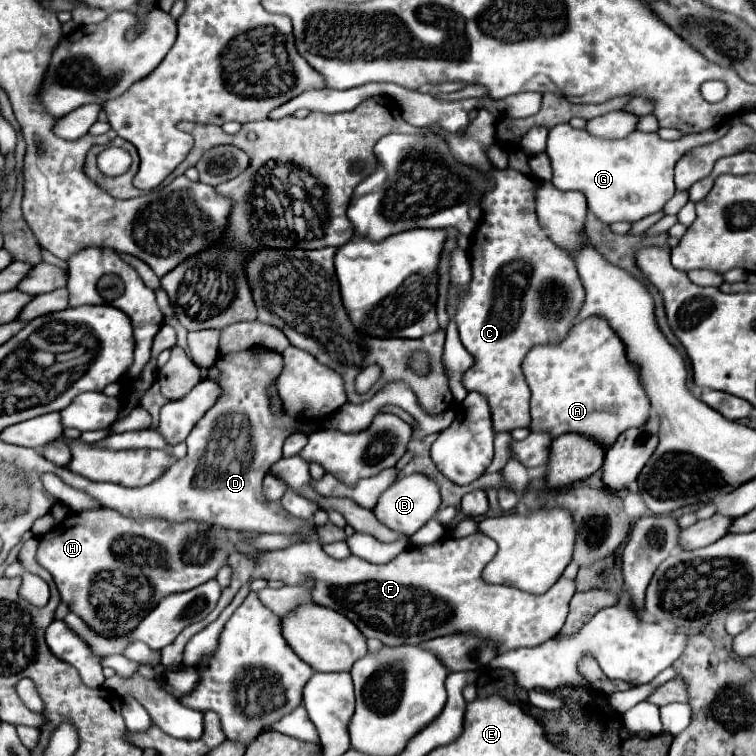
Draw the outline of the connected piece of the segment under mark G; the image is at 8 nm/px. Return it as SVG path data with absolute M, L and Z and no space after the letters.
M571 125L549 129L547 155L553 165L553 185L561 191L579 189L585 193L589 209L605 223L639 221L663 209L673 197L673 167L693 147L713 143L729 131L727 125L697 135L685 135L683 141L665 141L657 133L633 131L625 139L603 139Z

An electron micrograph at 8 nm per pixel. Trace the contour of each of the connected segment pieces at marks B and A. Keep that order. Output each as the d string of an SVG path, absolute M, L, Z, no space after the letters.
M409 475L403 477L399 481L395 481L377 501L373 513L375 517L387 525L393 531L399 531L403 535L413 535L417 529L421 529L431 517L433 513L439 509L441 505L441 495L439 495L439 485L435 479L429 479L425 475Z
M593 315L571 327L559 343L535 345L523 359L523 375L531 389L531 425L529 431L549 433L553 439L563 433L579 433L609 449L617 437L629 427L643 427L651 417L651 403L643 389L639 371L627 357L625 343L617 339L617 331L605 317Z

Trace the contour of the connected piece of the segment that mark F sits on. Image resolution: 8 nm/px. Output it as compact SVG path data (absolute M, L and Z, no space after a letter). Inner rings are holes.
M479 533L469 535L469 539L441 539L433 545L411 547L385 565L371 565L355 555L337 561L321 549L321 543L295 543L279 551L261 551L257 557L249 557L235 549L225 563L233 569L231 583L223 589L217 607L207 619L185 627L173 645L161 651L161 663L167 667L181 665L183 647L189 637L215 621L225 605L231 603L239 587L249 579L277 579L285 585L313 581L315 587L311 595L317 605L341 611L341 615L349 617L367 639L375 637L387 647L415 645L453 633L473 633L475 637L493 643L497 655L501 655L511 649L533 647L557 635L567 619L569 601L575 595L575 581L561 577L545 595L487 585L481 579L481 569L495 553L497 543Z

